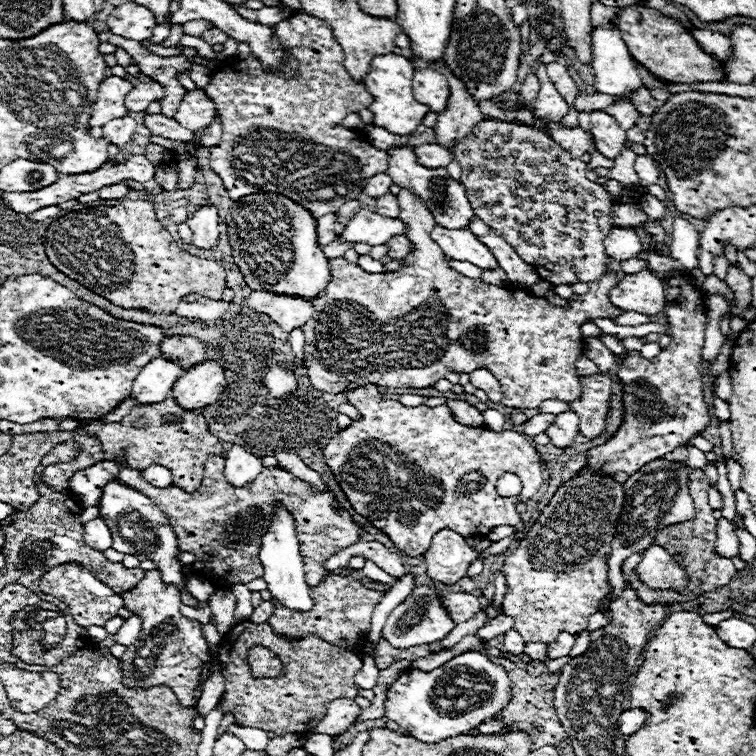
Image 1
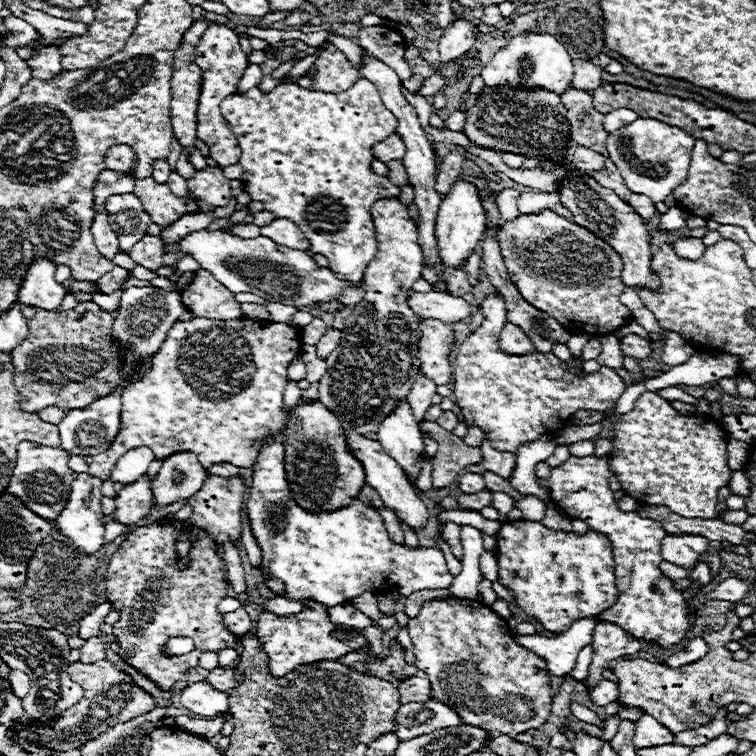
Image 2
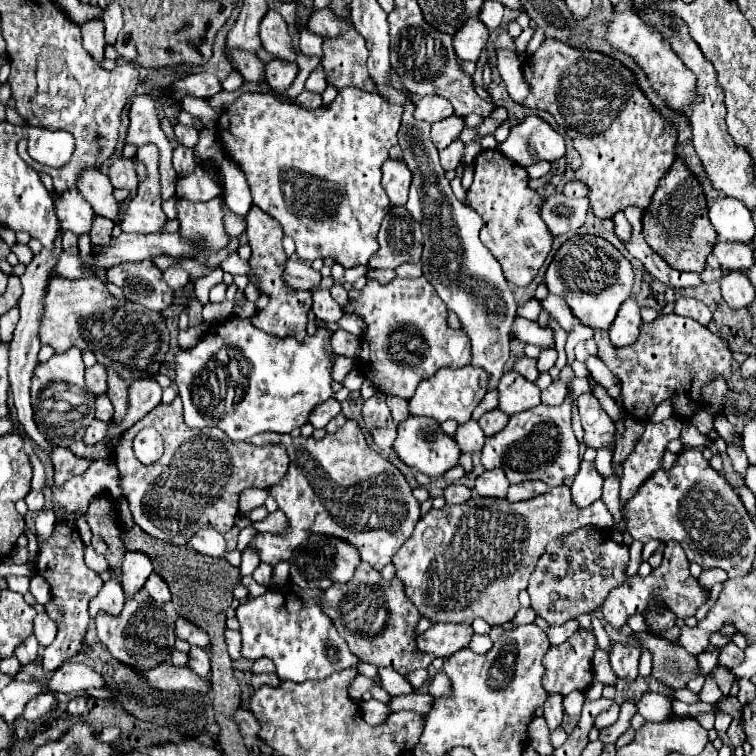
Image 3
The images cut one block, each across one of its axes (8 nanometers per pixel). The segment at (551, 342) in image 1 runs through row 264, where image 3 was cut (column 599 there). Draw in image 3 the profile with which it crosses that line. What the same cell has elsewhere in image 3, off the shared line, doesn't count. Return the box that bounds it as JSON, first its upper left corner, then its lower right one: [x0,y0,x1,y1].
[578,314,732,450]

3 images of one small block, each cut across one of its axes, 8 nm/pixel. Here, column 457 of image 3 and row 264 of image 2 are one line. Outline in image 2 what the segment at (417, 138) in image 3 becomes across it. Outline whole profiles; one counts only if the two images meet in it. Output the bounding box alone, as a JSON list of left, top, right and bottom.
[178,230,362,306]

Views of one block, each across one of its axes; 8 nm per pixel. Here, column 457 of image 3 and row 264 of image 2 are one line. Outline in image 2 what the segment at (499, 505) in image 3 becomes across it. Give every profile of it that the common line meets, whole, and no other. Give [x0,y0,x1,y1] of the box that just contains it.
[500,210,632,334]

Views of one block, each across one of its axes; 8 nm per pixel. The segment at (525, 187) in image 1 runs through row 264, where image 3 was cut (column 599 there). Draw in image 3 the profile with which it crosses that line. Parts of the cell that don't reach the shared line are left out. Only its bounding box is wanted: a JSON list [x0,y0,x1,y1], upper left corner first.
[526,528,628,624]

